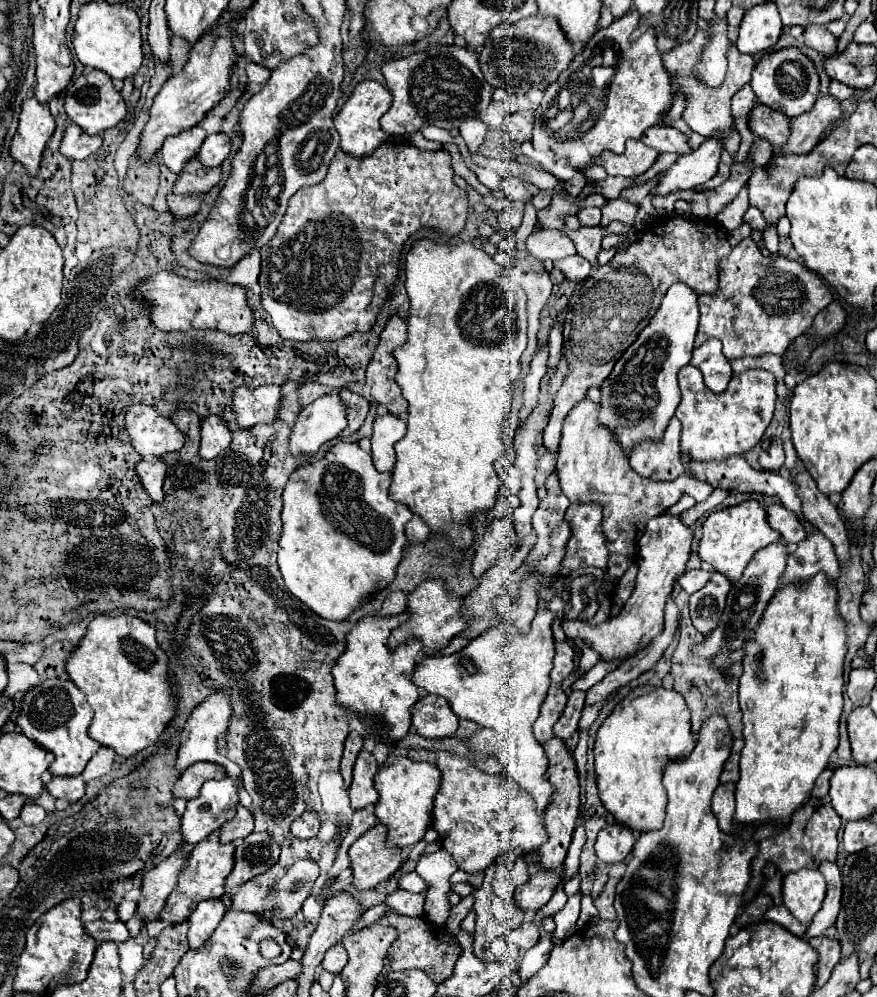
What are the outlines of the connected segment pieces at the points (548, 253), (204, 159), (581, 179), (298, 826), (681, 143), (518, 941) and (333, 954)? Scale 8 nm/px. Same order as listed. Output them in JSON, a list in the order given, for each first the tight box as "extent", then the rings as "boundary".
[{"extent":[526,229,576,260],"boundary":[[[557,229],[532,232],[526,240],[526,250],[538,260],[560,260],[576,253],[572,240]]]},{"extent":[198,132,232,166],"boundary":[[[222,132],[210,134],[210,136],[206,136],[206,140],[198,152],[198,158],[204,166],[218,166],[228,158],[230,148],[232,148],[232,142],[226,134],[222,134]]]},{"extent":[564,172,586,196],"boundary":[[[578,172],[571,180],[565,182],[564,186],[565,189],[570,192],[570,194],[577,196],[578,193],[580,193],[580,191],[582,191],[586,186],[586,181],[586,177],[581,172]]]},{"extent":[290,810,320,840],"boundary":[[[306,810],[302,816],[298,816],[292,826],[290,826],[290,832],[294,838],[298,840],[308,840],[308,838],[314,838],[318,836],[318,830],[320,830],[320,818],[316,814],[316,810]]]},{"extent":[640,124,690,154],"boundary":[[[656,124],[654,128],[648,128],[648,132],[644,132],[644,136],[640,140],[646,146],[656,148],[658,152],[682,152],[682,154],[690,152],[690,148],[686,144],[686,136],[670,126]]]},{"extent":[510,922,540,950],"boundary":[[[524,922],[514,930],[514,934],[510,934],[510,942],[514,942],[520,950],[528,950],[538,942],[538,938],[540,938],[540,928],[534,922]]]},{"extent":[322,942,348,974],"boundary":[[[342,942],[330,946],[324,954],[324,960],[322,960],[322,968],[328,970],[330,974],[340,974],[344,964],[348,960],[348,954],[346,954],[346,948],[342,946]]]}]

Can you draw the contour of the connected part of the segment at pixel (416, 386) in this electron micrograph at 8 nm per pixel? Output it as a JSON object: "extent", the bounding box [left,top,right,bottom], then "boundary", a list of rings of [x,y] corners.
{"extent":[390,240,526,548],"boundary":[[[416,240],[416,242],[414,242],[414,244],[412,244],[412,248],[410,248],[410,252],[408,252],[408,254],[406,254],[406,268],[404,268],[404,272],[406,272],[406,280],[404,280],[404,286],[406,286],[406,292],[408,292],[408,298],[410,298],[410,314],[408,314],[408,338],[406,338],[406,342],[404,342],[404,344],[402,344],[402,346],[398,346],[398,348],[396,348],[396,350],[394,350],[394,356],[396,356],[396,360],[398,360],[398,374],[396,374],[396,378],[398,378],[398,386],[400,386],[400,388],[402,388],[402,394],[404,394],[404,398],[406,398],[406,400],[408,400],[408,404],[410,404],[410,406],[408,406],[408,432],[406,432],[406,436],[404,436],[404,438],[402,438],[402,440],[398,440],[398,442],[396,442],[396,464],[394,464],[394,470],[392,470],[392,486],[390,486],[390,494],[392,494],[392,498],[394,498],[394,500],[400,500],[400,502],[404,502],[404,504],[406,504],[406,506],[408,506],[408,508],[410,508],[410,510],[412,510],[412,512],[416,512],[416,514],[420,514],[420,516],[422,516],[422,518],[424,518],[424,520],[426,520],[426,524],[428,524],[428,526],[430,526],[430,530],[446,530],[446,532],[448,532],[448,534],[450,534],[450,536],[452,536],[452,540],[454,540],[454,544],[456,544],[456,546],[458,546],[458,548],[466,548],[466,546],[470,546],[470,544],[472,544],[472,540],[474,540],[474,534],[472,534],[472,528],[470,528],[470,526],[468,526],[468,524],[466,524],[466,522],[468,522],[468,516],[470,516],[470,514],[472,514],[472,512],[480,512],[480,510],[486,510],[486,508],[490,508],[490,506],[492,506],[492,504],[494,504],[494,498],[496,498],[496,492],[498,492],[498,486],[500,486],[500,478],[498,478],[498,474],[496,474],[496,470],[494,470],[494,462],[496,462],[496,458],[500,458],[500,456],[506,456],[506,458],[508,458],[508,460],[510,460],[510,463],[514,463],[514,465],[515,465],[515,461],[516,461],[516,457],[517,457],[517,452],[516,452],[516,450],[515,450],[515,446],[514,446],[514,440],[513,440],[513,445],[512,445],[512,446],[511,446],[511,447],[510,447],[510,449],[509,449],[509,452],[508,452],[508,453],[507,453],[507,454],[506,454],[506,455],[502,455],[502,454],[504,454],[504,452],[506,452],[506,448],[508,448],[508,446],[506,446],[506,444],[504,444],[504,440],[502,440],[502,436],[504,436],[504,428],[506,428],[506,424],[508,424],[508,420],[506,420],[506,412],[508,412],[508,406],[510,406],[510,404],[512,404],[512,399],[513,399],[513,398],[512,398],[512,392],[514,392],[514,384],[516,384],[516,380],[518,380],[518,374],[520,374],[520,366],[518,366],[518,360],[520,360],[520,356],[522,356],[522,352],[524,352],[524,348],[526,348],[526,330],[520,330],[520,326],[516,326],[516,328],[514,328],[514,330],[512,330],[512,332],[510,332],[510,334],[508,334],[508,338],[504,338],[504,340],[500,340],[500,342],[496,342],[496,344],[494,344],[494,342],[480,342],[480,344],[476,344],[476,342],[474,342],[474,338],[472,338],[472,336],[466,336],[466,334],[464,334],[464,322],[462,322],[462,320],[464,320],[464,316],[462,316],[462,314],[464,314],[464,312],[462,312],[462,310],[464,310],[464,302],[466,302],[466,298],[468,298],[468,292],[472,292],[472,290],[478,290],[478,288],[484,288],[484,286],[486,286],[486,284],[488,284],[488,282],[484,282],[484,280],[492,280],[492,284],[494,284],[494,286],[500,286],[500,288],[502,288],[502,290],[504,290],[504,292],[508,292],[508,294],[510,294],[510,290],[512,290],[512,292],[514,292],[514,286],[516,286],[516,284],[514,284],[514,282],[512,282],[512,280],[510,280],[510,276],[508,276],[508,268],[504,268],[504,266],[500,266],[500,264],[496,264],[496,262],[494,262],[494,260],[492,260],[492,256],[490,256],[490,254],[488,254],[488,252],[484,252],[484,250],[482,250],[482,248],[478,248],[478,246],[474,246],[474,242],[452,242],[452,244],[436,244],[436,242],[432,242],[432,240]]]}

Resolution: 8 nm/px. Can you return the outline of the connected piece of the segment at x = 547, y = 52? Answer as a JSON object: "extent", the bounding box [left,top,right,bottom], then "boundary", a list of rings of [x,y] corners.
{"extent":[480,16,572,94],"boundary":[[[532,16],[518,20],[516,24],[500,24],[492,28],[486,44],[480,50],[480,68],[486,82],[492,88],[504,88],[506,92],[526,94],[530,88],[546,90],[554,84],[562,70],[572,60],[572,46],[564,40],[560,26],[552,16]]]}

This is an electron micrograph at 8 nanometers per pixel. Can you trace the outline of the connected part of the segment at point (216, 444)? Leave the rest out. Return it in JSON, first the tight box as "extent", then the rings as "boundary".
{"extent":[200,416,230,460],"boundary":[[[208,416],[202,420],[202,444],[200,456],[206,460],[216,458],[230,446],[230,430],[220,416]]]}

